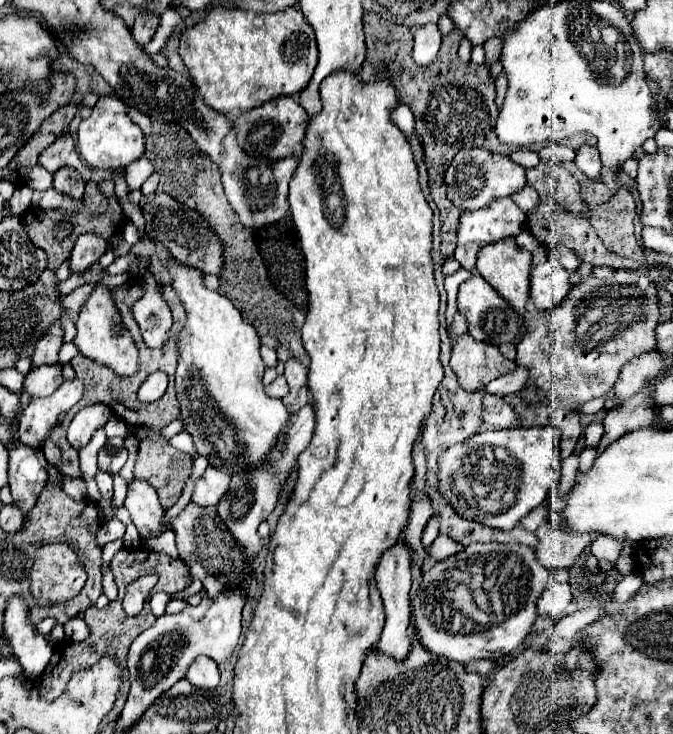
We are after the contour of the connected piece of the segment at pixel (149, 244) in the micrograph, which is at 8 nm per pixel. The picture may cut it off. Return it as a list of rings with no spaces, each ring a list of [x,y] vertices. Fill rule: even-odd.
[[[150,239],[142,240],[138,244],[134,245],[129,254],[135,254],[137,256],[151,257],[155,252],[155,245]]]

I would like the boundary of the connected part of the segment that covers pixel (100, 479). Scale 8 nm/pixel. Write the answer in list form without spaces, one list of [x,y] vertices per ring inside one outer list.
[[[98,471],[95,476],[95,481],[101,491],[102,499],[111,501],[113,496],[112,476],[107,472]]]

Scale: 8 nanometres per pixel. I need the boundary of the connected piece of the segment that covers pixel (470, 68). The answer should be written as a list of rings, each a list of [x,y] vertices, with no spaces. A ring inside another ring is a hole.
[[[364,14],[364,32],[366,32],[368,54],[366,54],[366,60],[362,64],[362,72],[360,72],[362,80],[364,80],[364,84],[370,84],[370,80],[374,80],[374,74],[384,72],[388,68],[392,84],[396,88],[398,100],[402,104],[410,106],[412,112],[414,112],[414,120],[416,120],[414,130],[416,130],[416,138],[422,142],[426,164],[450,164],[454,154],[460,152],[462,148],[484,148],[484,150],[490,150],[490,152],[496,152],[496,154],[506,154],[506,156],[514,152],[514,146],[500,144],[496,140],[496,134],[494,134],[498,108],[494,104],[496,88],[494,88],[494,80],[490,76],[488,66],[486,64],[462,64],[458,60],[458,44],[462,40],[460,30],[454,30],[454,32],[444,36],[442,48],[440,48],[436,60],[432,64],[428,64],[428,66],[414,64],[414,60],[412,60],[412,36],[410,36],[408,26],[384,24],[374,14]],[[368,32],[380,32],[380,40],[368,42]]]

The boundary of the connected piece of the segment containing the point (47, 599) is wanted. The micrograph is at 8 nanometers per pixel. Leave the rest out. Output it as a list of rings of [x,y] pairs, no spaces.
[[[44,544],[34,554],[34,566],[30,570],[30,594],[40,606],[54,606],[78,596],[86,582],[86,570],[76,552],[68,544]]]

